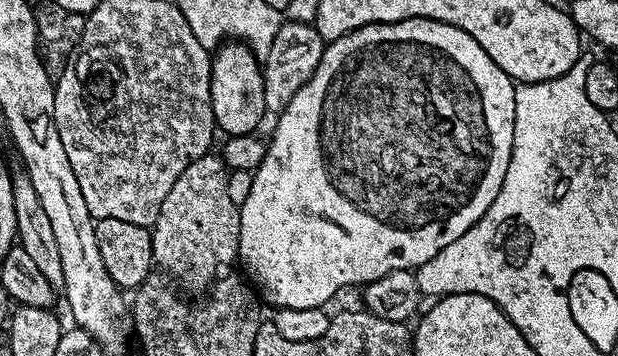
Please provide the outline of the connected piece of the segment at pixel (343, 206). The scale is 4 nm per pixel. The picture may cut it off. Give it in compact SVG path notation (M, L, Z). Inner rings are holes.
M404 18L402 22L372 22L358 30L344 34L328 43L319 60L319 68L295 92L291 104L282 114L276 115L277 127L273 130L273 139L267 142L268 150L262 163L252 172L253 183L247 200L240 206L241 238L237 242L239 262L245 265L254 287L260 288L259 294L273 308L315 308L324 307L340 290L348 286L364 288L370 282L387 276L387 272L396 270L416 271L417 267L427 264L431 256L443 252L447 244L459 240L463 232L467 232L491 208L499 188L503 184L503 176L507 172L507 164L513 155L513 133L515 132L515 83L513 79L479 48L479 40L475 40L463 28L455 28L446 22L430 18ZM329 168L349 170L349 204L347 198L341 196L329 178Z

